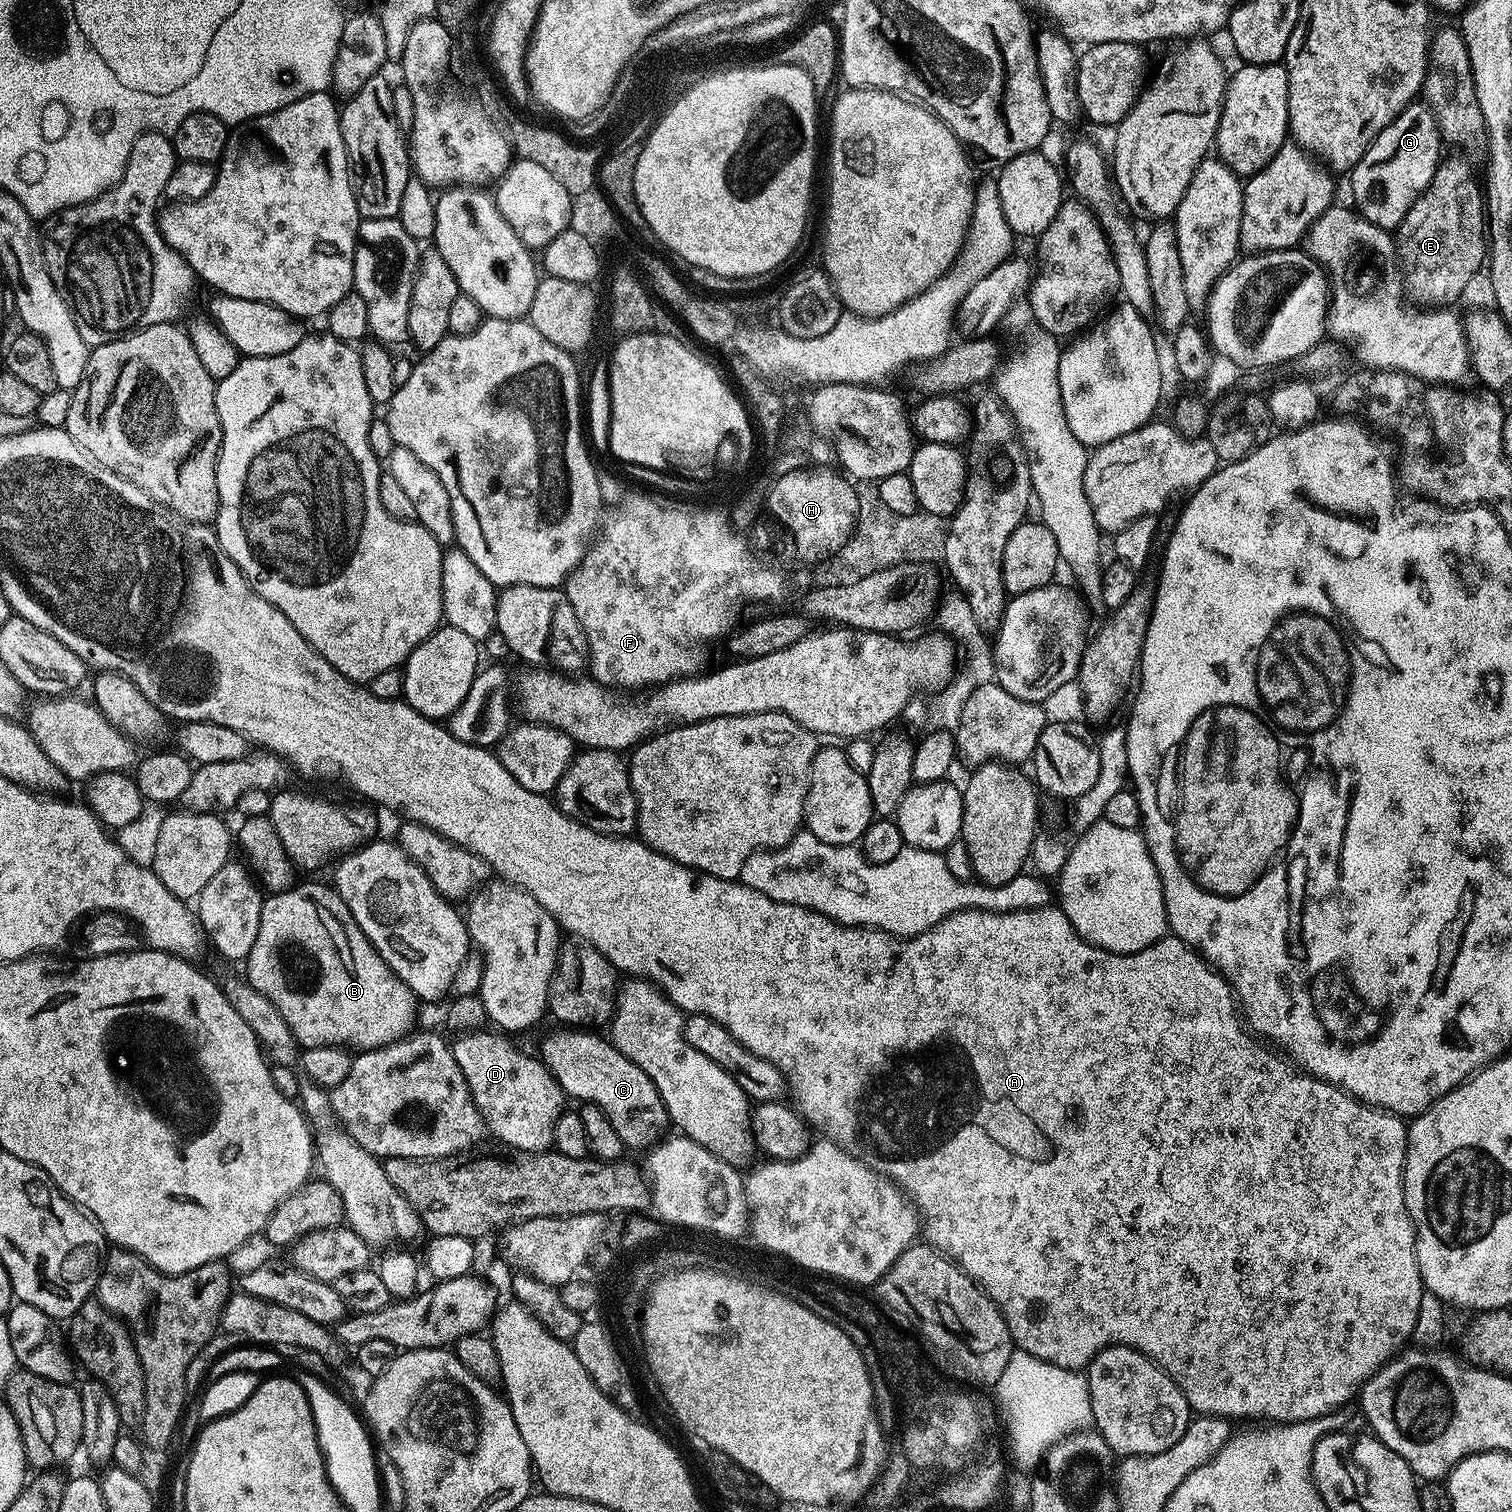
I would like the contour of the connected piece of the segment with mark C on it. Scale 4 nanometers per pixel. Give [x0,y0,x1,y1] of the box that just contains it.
[539,1026,669,1149]

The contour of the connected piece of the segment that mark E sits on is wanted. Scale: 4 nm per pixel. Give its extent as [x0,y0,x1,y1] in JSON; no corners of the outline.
[1395,155,1486,306]

